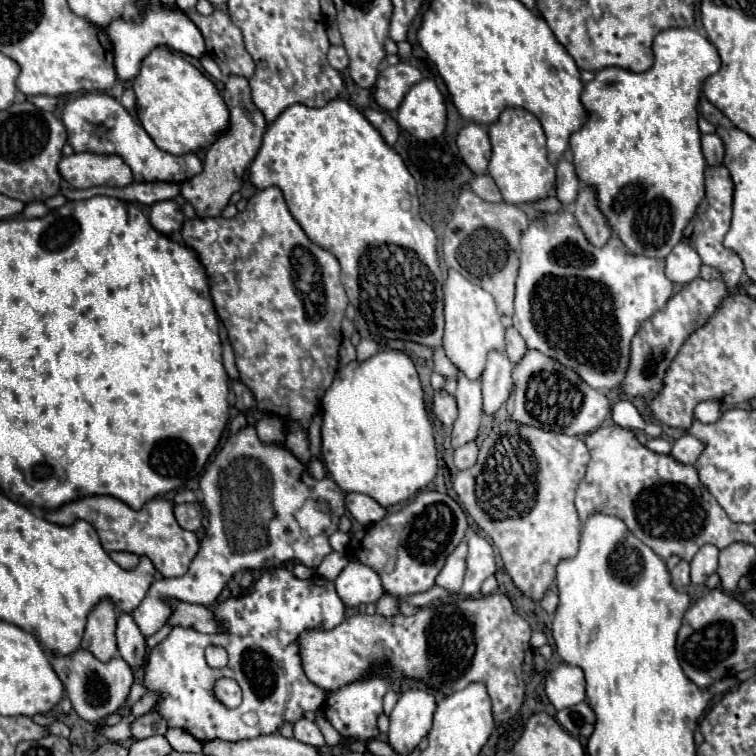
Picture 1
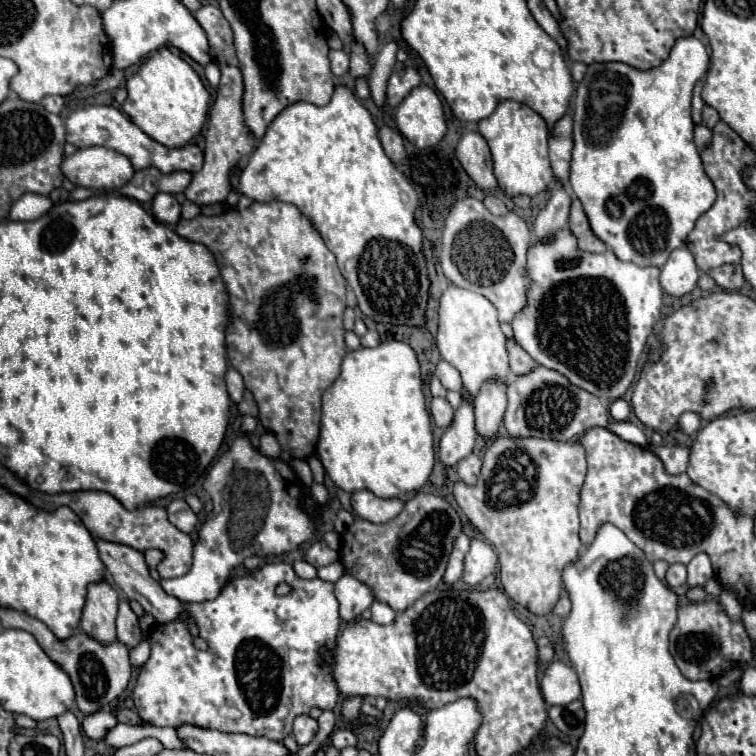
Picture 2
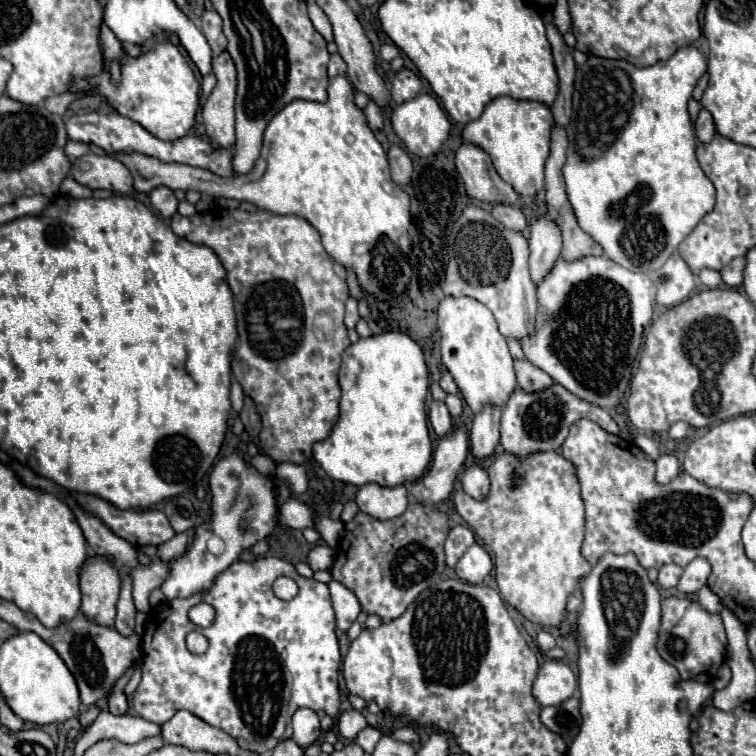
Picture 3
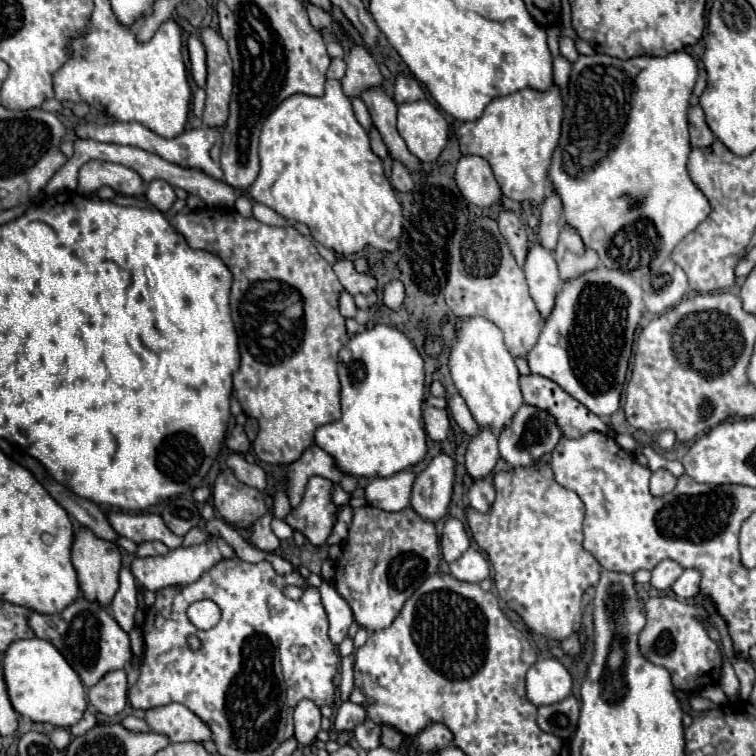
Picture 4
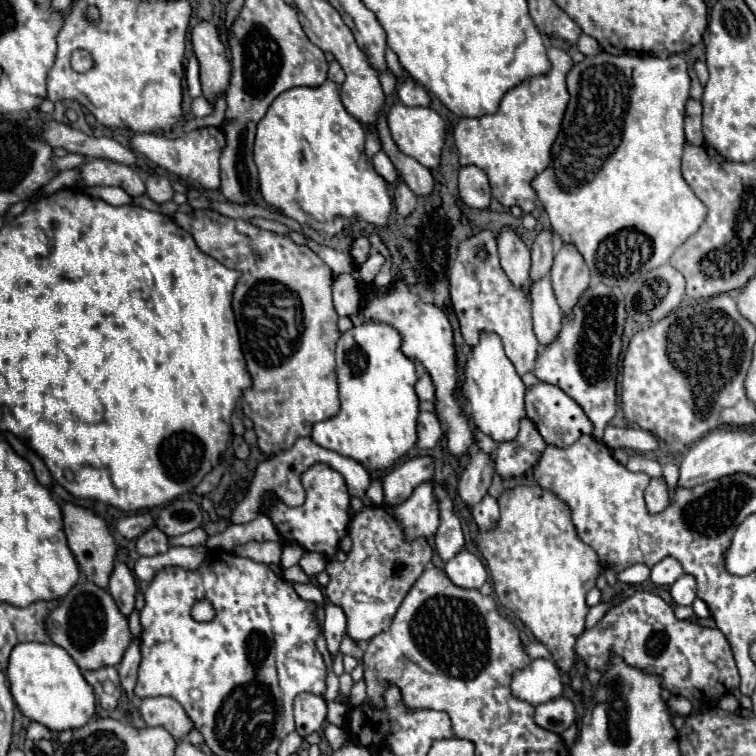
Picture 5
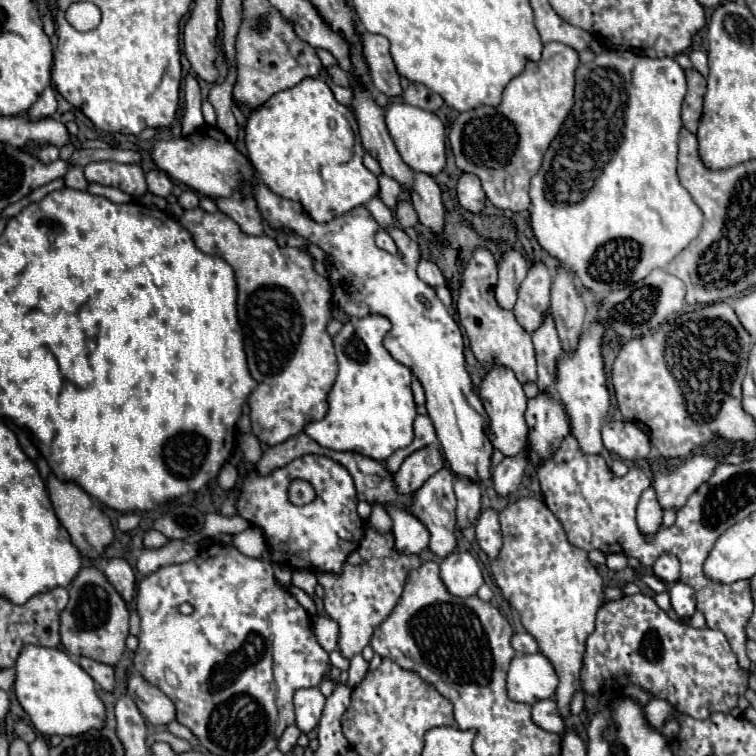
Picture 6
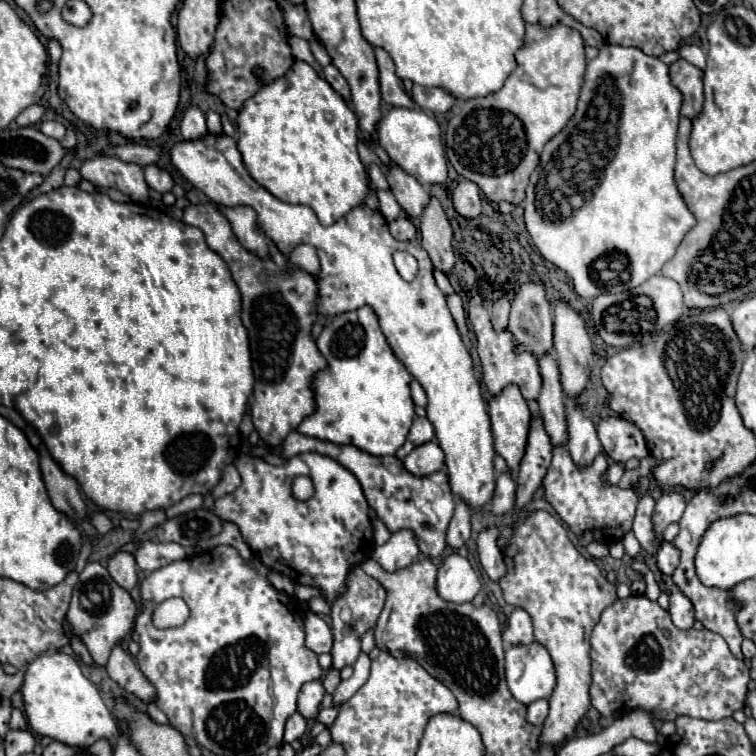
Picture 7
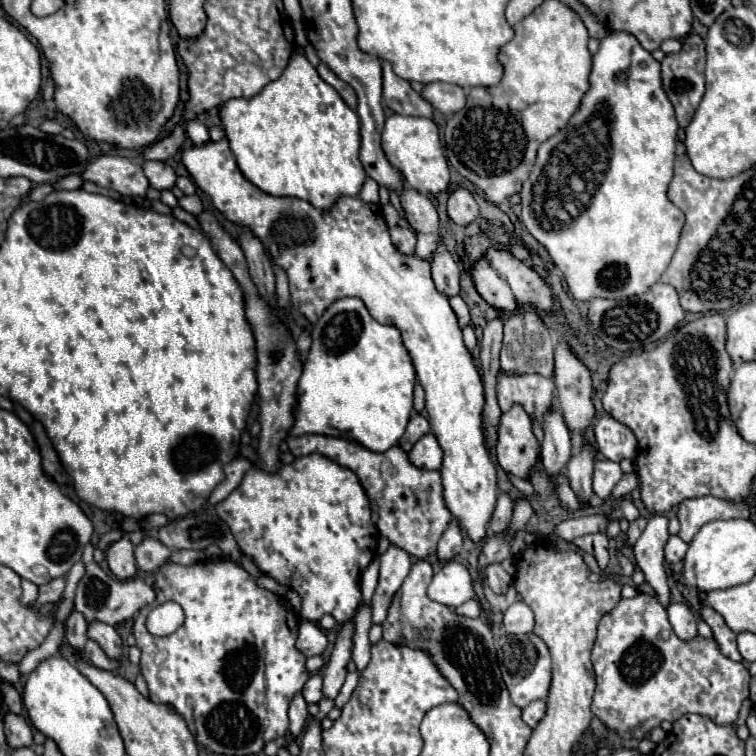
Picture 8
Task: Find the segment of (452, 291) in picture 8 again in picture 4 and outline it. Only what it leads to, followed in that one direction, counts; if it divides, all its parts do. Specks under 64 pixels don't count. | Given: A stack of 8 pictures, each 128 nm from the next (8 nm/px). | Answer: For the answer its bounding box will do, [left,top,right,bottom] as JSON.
[362,88,422,172]

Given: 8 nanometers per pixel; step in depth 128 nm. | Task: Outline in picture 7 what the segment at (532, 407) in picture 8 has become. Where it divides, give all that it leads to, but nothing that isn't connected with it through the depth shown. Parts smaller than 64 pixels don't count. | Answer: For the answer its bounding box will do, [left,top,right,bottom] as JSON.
[468,296,540,402]

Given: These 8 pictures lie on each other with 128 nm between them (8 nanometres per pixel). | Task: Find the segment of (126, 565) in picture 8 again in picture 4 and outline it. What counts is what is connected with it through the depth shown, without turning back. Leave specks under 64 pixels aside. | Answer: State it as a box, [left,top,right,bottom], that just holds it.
[110,568,138,632]

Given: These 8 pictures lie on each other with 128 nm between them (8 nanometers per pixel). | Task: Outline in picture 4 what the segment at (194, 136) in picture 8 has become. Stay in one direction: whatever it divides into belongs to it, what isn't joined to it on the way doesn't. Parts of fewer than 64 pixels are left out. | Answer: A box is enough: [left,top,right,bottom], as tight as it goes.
[188,36,206,88]

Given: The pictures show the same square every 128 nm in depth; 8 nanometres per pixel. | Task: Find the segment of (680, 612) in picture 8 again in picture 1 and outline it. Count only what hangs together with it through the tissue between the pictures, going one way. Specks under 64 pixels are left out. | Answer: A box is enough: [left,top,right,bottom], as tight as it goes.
[690,544,718,584]

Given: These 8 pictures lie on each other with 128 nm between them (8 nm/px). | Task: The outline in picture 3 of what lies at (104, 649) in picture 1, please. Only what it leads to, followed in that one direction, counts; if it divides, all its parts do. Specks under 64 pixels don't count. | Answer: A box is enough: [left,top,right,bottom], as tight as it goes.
[80,556,120,626]

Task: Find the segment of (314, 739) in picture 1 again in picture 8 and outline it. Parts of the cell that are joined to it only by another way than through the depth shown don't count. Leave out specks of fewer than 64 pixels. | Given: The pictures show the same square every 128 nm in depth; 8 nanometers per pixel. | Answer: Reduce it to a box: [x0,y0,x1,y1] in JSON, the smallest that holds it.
[302,674,322,704]

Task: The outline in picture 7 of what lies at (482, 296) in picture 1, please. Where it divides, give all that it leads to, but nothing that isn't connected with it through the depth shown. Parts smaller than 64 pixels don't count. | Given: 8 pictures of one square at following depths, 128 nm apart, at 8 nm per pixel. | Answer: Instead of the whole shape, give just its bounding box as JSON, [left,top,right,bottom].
[488,386,530,472]

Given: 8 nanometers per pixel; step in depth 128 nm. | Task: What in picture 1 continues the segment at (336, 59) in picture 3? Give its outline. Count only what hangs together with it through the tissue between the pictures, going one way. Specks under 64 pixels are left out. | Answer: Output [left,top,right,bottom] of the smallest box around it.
[328,46,348,72]

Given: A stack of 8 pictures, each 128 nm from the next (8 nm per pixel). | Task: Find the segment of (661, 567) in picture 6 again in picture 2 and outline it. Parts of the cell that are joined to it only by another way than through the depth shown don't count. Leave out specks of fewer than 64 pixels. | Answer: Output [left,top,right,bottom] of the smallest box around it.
[666,564,686,588]

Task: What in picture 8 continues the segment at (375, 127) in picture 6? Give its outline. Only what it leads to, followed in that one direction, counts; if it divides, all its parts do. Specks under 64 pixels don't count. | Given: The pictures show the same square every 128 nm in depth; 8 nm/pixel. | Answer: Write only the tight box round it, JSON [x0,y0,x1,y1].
[400,190,440,262]

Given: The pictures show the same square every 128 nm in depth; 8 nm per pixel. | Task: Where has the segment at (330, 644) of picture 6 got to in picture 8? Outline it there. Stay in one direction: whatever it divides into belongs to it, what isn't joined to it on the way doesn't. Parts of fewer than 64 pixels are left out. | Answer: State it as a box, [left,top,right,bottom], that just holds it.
[296,620,328,656]

